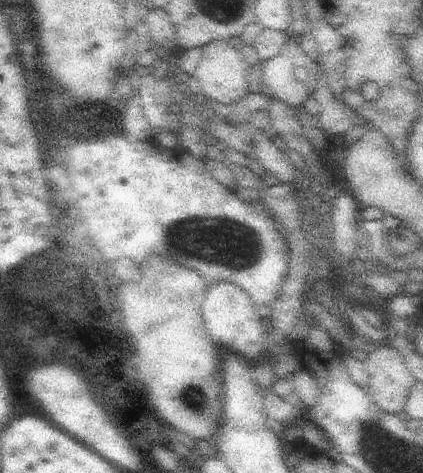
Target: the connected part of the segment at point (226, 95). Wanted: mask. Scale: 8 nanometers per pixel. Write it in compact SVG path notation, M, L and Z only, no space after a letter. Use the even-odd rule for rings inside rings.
M214 41L203 47L202 58L198 62L192 75L198 81L201 93L212 98L212 101L220 102L224 106L230 106L234 102L240 102L240 98L250 96L249 83L251 67L244 61L237 48L226 41Z

